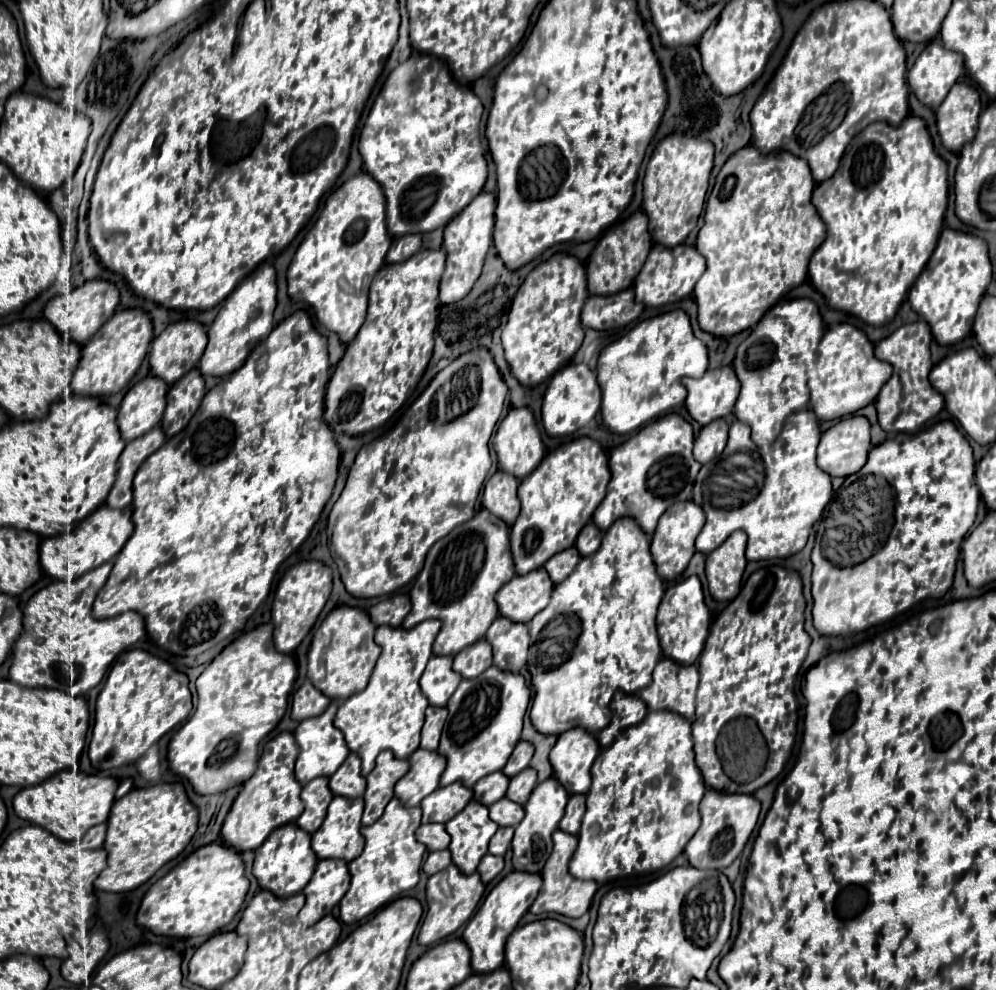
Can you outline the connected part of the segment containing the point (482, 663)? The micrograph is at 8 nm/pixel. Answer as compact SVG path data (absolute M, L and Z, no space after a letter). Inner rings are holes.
M486 639L476 641L474 645L462 649L454 657L454 671L458 671L464 679L474 679L484 673L492 665L492 647Z

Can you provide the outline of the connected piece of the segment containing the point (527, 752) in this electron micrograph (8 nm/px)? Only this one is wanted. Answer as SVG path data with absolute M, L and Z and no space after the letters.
M520 741L502 771L504 771L508 777L514 777L516 773L520 773L522 769L528 767L532 755L534 755L534 747L532 747L528 741Z

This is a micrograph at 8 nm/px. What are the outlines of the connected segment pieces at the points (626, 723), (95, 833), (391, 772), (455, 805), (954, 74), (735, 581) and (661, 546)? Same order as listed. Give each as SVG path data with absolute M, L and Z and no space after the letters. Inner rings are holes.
M624 691L614 693L610 709L612 709L610 725L598 733L598 743L602 747L608 747L622 729L640 723L644 719L644 715L648 713L644 701L640 701L638 695L630 695Z
M106 823L94 825L94 827L88 829L88 833L84 835L82 847L84 847L84 849L98 849L98 847L102 847L104 839L106 839Z
M382 751L378 755L376 767L366 777L368 787L364 793L366 809L364 809L362 825L372 825L374 821L378 821L382 817L386 805L394 797L396 781L402 779L408 773L408 769L410 769L408 759L398 759L398 757L394 757L392 751Z
M462 783L438 787L422 801L422 823L448 823L472 801L472 791Z
M936 39L928 43L908 71L908 85L922 105L938 109L962 73L964 59L960 53L948 53Z
M734 531L718 549L706 557L706 579L710 595L716 601L730 601L740 593L746 567L746 533Z
M680 501L666 509L666 513L660 517L654 537L652 537L652 557L654 557L654 565L656 565L660 579L672 581L682 575L682 571L686 569L688 561L692 559L692 555L696 551L694 541L696 541L698 533L702 531L704 523L706 523L706 515L700 509L700 505L696 505L694 501Z

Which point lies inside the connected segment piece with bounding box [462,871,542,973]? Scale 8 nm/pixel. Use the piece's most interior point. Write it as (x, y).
(486, 933)

